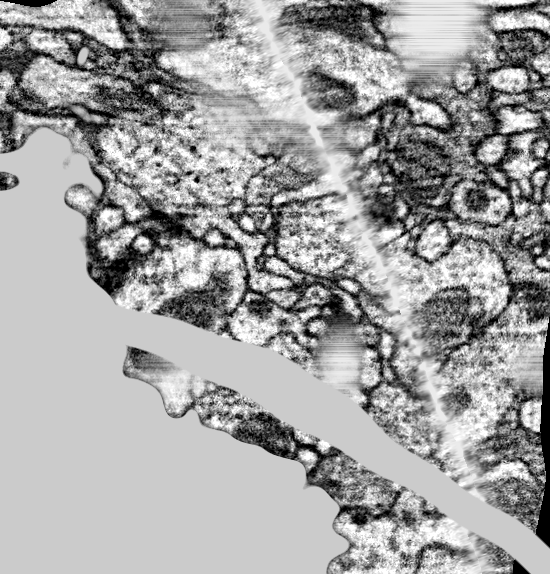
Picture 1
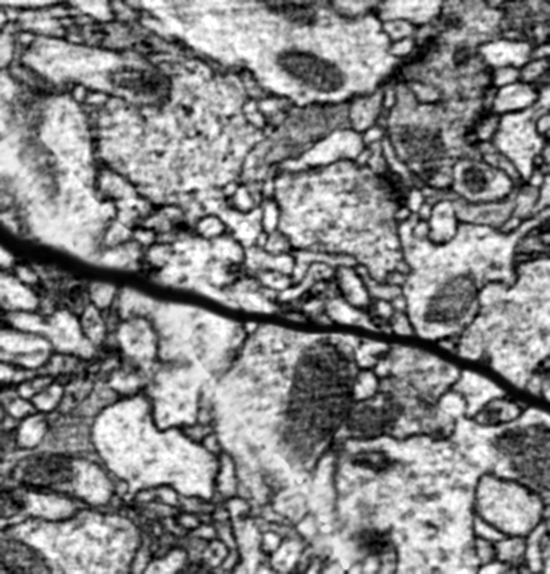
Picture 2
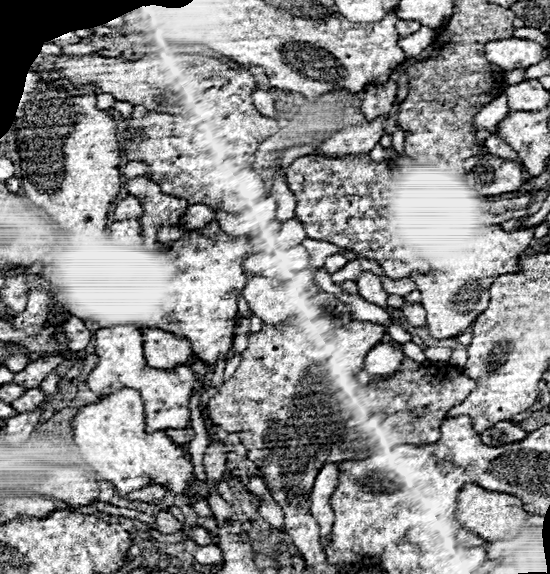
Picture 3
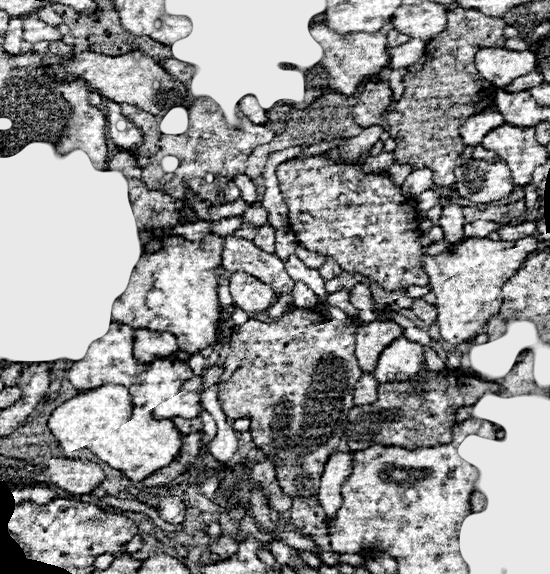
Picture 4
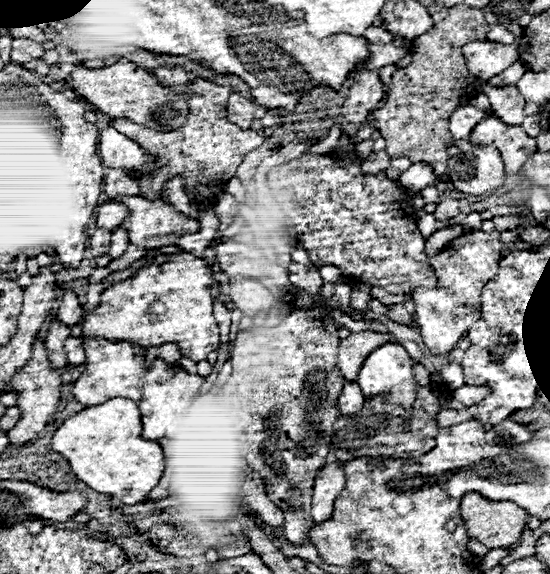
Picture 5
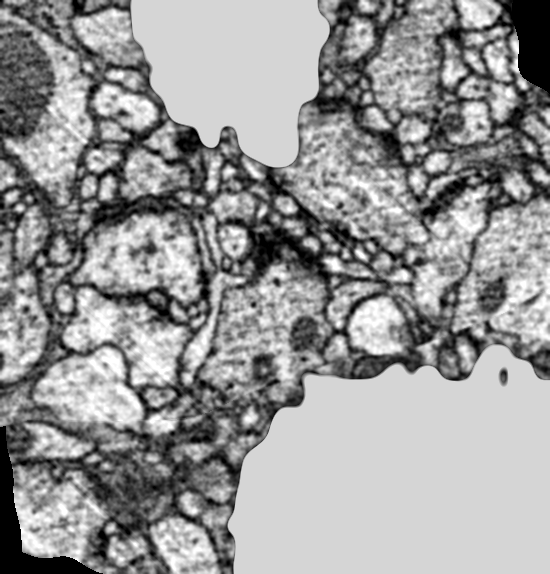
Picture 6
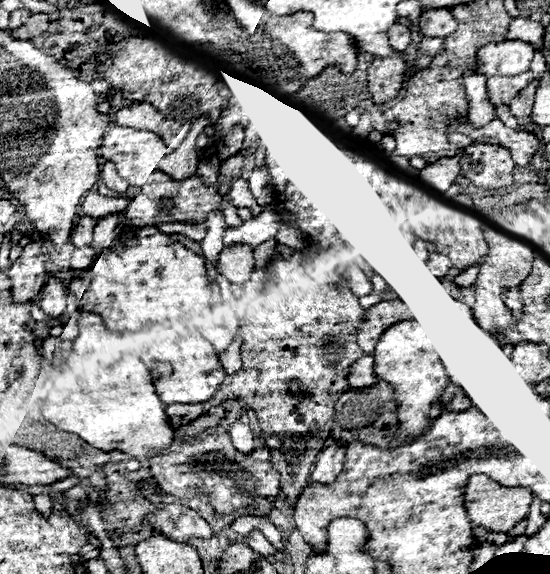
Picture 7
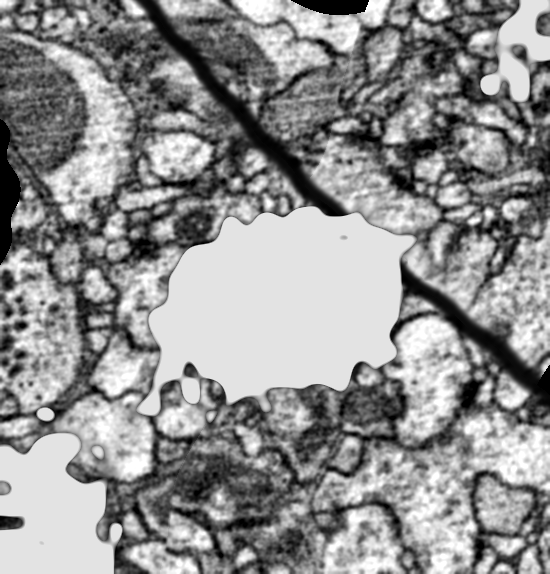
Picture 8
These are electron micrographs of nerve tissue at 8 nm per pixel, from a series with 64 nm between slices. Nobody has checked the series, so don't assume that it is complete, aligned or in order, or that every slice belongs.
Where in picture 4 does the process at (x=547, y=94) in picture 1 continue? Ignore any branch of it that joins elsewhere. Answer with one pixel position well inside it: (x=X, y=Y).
(x=521, y=85)

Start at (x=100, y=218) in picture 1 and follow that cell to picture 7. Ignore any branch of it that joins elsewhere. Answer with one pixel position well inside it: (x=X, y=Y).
(x=95, y=206)

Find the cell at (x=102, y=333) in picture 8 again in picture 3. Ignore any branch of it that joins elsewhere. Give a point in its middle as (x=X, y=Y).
(x=77, y=333)

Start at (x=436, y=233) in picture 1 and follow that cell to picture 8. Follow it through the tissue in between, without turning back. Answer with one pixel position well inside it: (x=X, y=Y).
(x=452, y=196)

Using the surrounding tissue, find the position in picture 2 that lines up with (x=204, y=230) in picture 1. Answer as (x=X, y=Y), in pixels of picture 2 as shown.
(x=200, y=221)

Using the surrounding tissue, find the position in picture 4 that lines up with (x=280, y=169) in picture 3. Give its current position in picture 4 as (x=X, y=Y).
(x=273, y=180)

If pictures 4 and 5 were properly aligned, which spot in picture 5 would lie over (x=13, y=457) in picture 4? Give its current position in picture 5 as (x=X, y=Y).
(x=24, y=478)

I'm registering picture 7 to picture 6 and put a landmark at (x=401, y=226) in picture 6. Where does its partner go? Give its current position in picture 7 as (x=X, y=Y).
(x=458, y=230)

